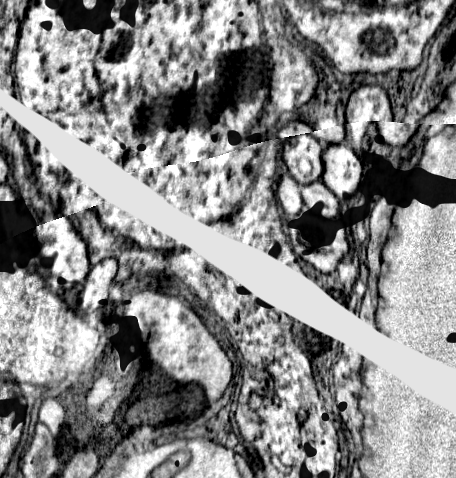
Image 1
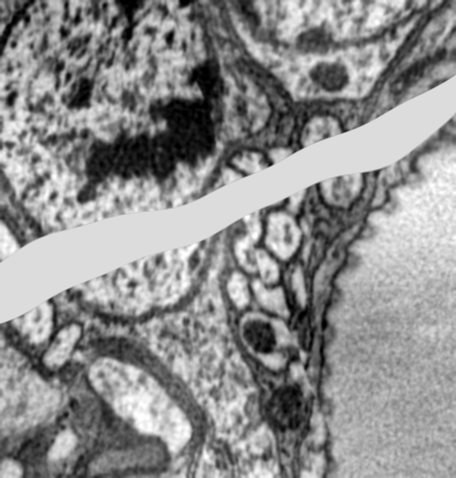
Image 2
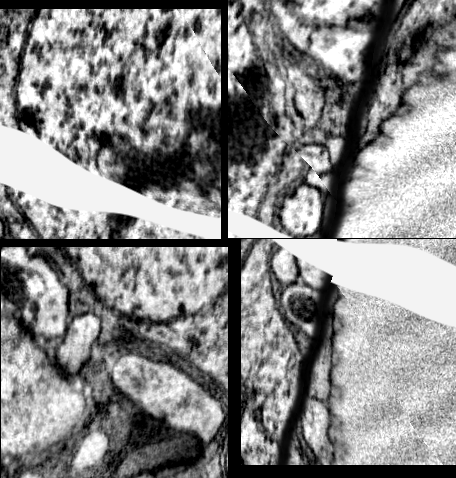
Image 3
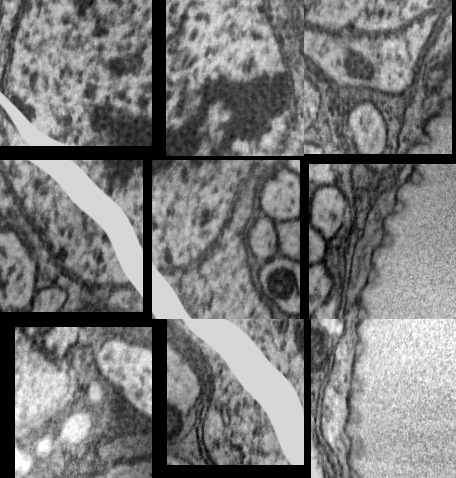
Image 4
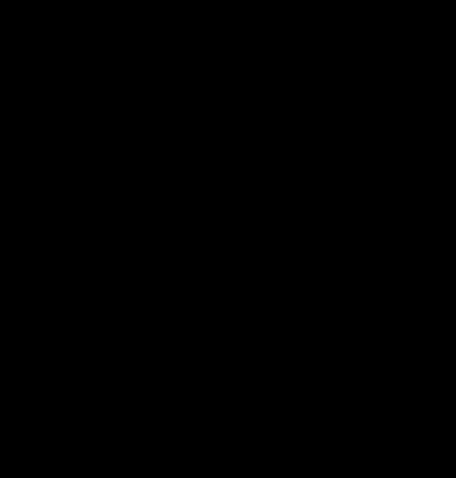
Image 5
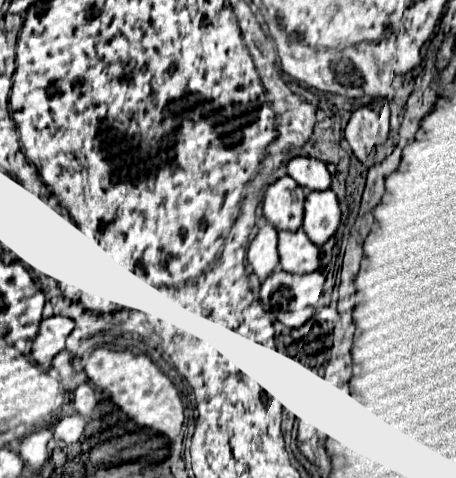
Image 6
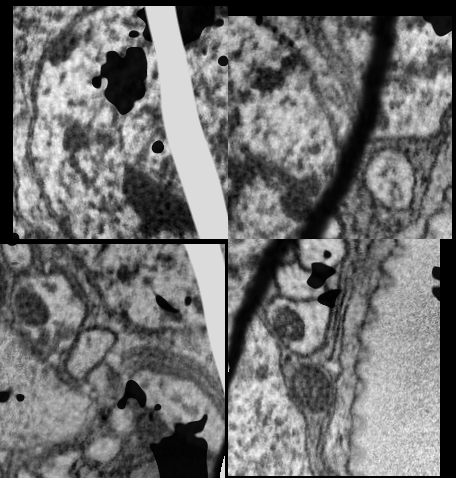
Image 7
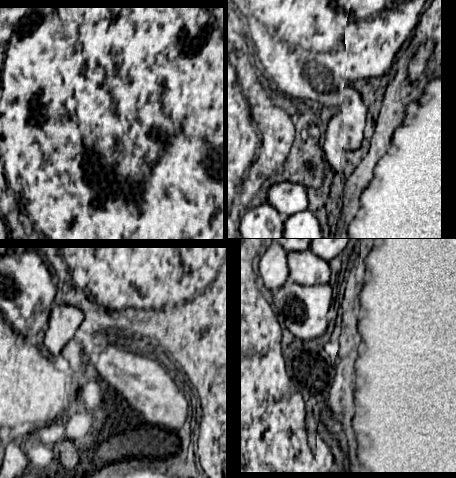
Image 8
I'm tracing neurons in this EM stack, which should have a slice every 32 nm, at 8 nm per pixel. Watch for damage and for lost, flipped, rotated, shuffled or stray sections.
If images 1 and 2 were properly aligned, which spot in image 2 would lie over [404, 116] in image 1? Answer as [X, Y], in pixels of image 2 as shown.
[376, 183]

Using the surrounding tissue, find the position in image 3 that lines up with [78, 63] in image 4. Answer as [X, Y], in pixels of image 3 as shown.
[87, 76]

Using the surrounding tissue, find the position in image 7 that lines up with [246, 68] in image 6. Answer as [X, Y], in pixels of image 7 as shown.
[319, 126]

